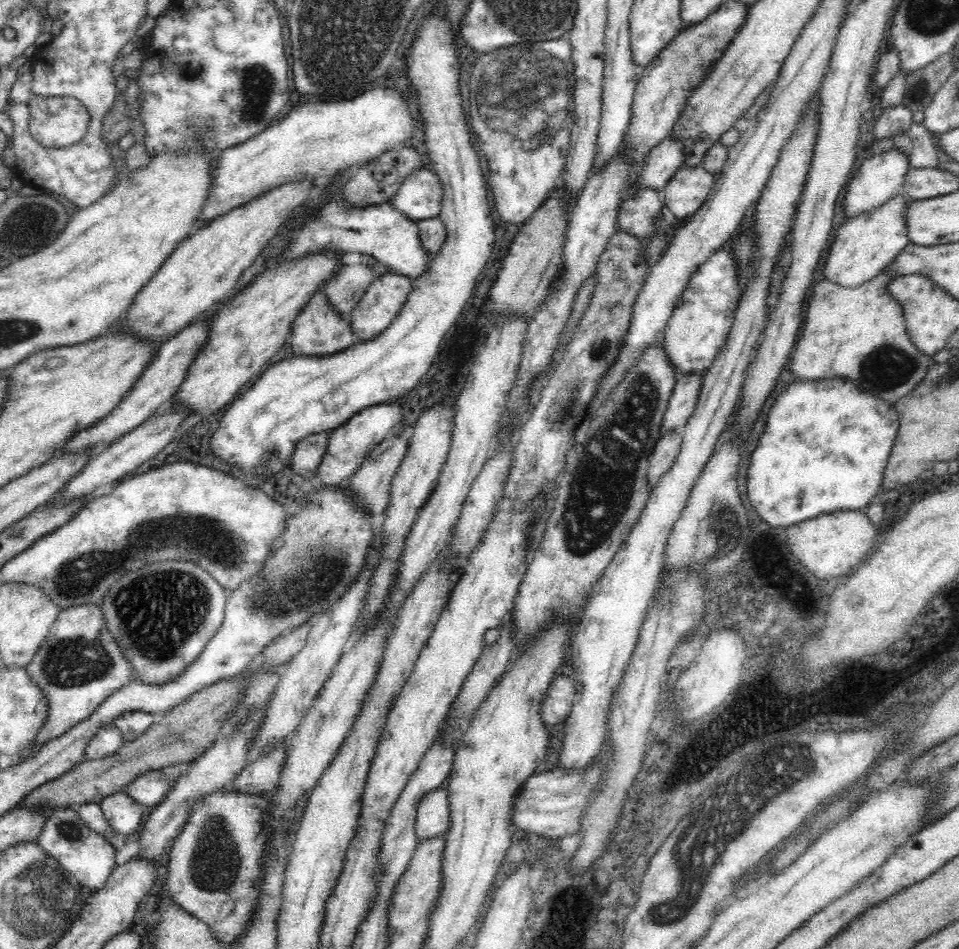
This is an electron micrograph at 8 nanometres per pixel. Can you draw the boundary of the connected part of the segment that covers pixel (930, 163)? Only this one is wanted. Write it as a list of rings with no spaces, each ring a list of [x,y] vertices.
[[[914,124],[907,132],[911,138],[913,147],[909,155],[909,163],[912,168],[936,168],[940,164],[938,153],[930,132],[923,124]]]

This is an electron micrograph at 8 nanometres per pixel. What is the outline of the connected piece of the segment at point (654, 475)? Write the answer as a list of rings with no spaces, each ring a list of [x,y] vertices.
[[[682,428],[661,433],[648,460],[646,479],[648,479],[649,493],[658,484],[660,477],[665,475],[674,464],[682,443]]]

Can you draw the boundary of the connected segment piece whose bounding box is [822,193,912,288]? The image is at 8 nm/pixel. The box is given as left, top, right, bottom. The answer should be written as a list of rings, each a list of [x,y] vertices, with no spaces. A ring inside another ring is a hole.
[[[898,193],[877,209],[844,221],[830,246],[822,276],[843,288],[856,288],[885,272],[886,268],[909,243],[904,210],[912,199]]]

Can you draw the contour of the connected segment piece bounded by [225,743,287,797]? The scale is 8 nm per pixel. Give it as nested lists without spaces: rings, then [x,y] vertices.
[[[280,743],[274,746],[274,750],[266,752],[262,758],[251,759],[238,777],[225,787],[226,791],[268,796],[278,786],[281,770],[287,758],[285,748],[285,744]]]

